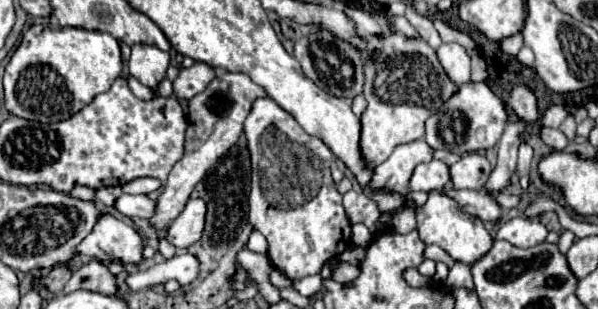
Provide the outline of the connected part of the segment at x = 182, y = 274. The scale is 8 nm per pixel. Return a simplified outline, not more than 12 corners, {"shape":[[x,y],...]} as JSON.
{"shape":[[193,255],[171,257],[127,275],[131,291],[169,279],[191,285],[199,275]]}

